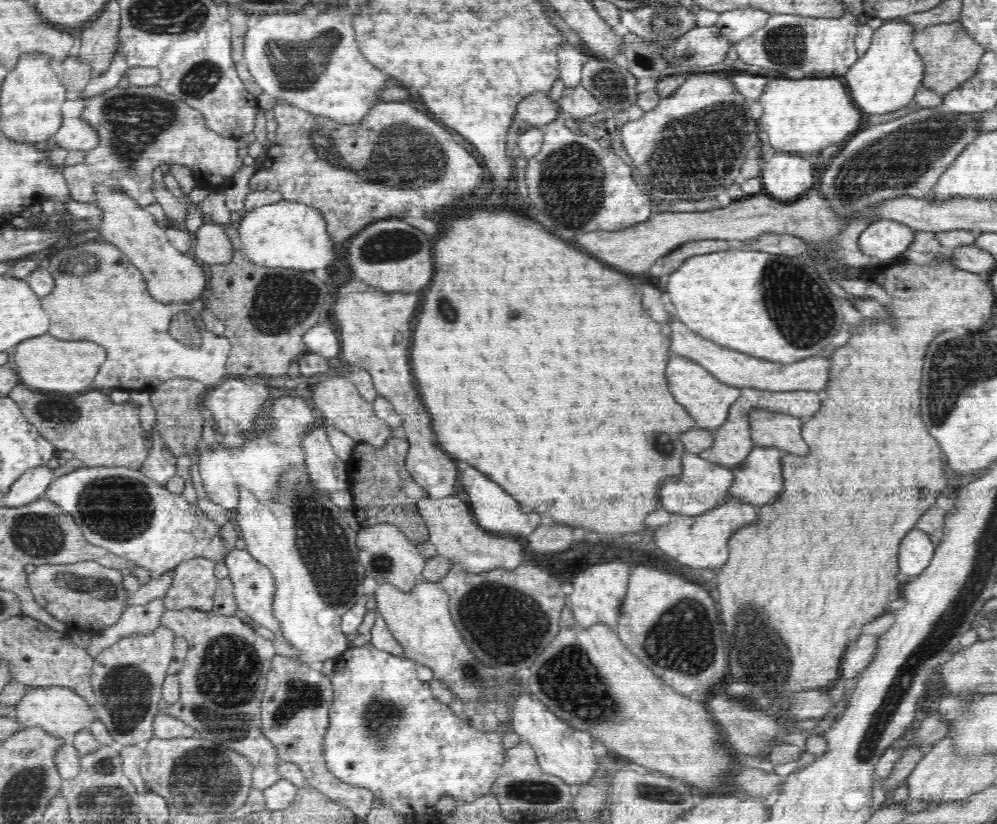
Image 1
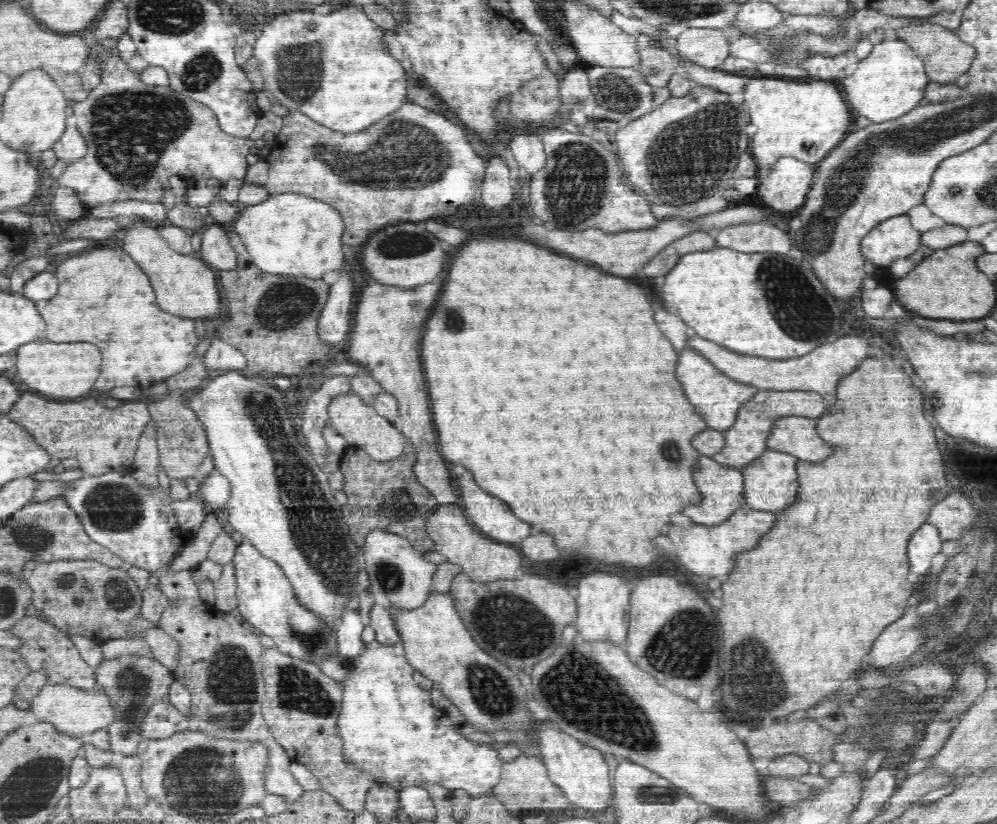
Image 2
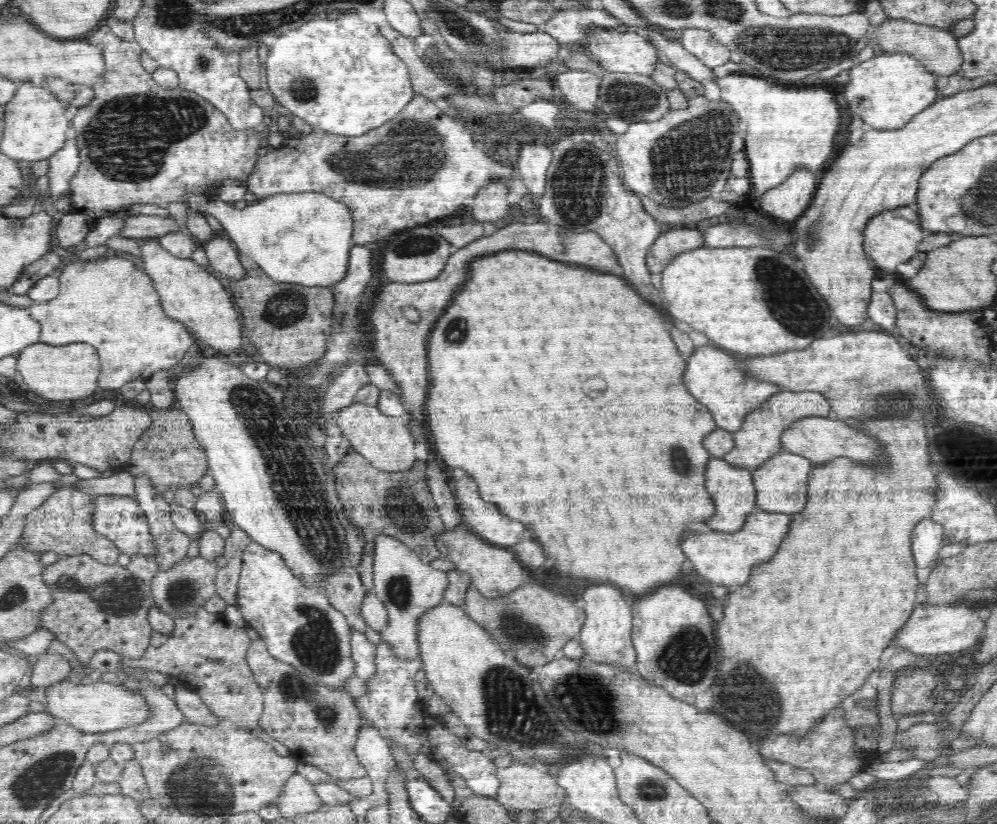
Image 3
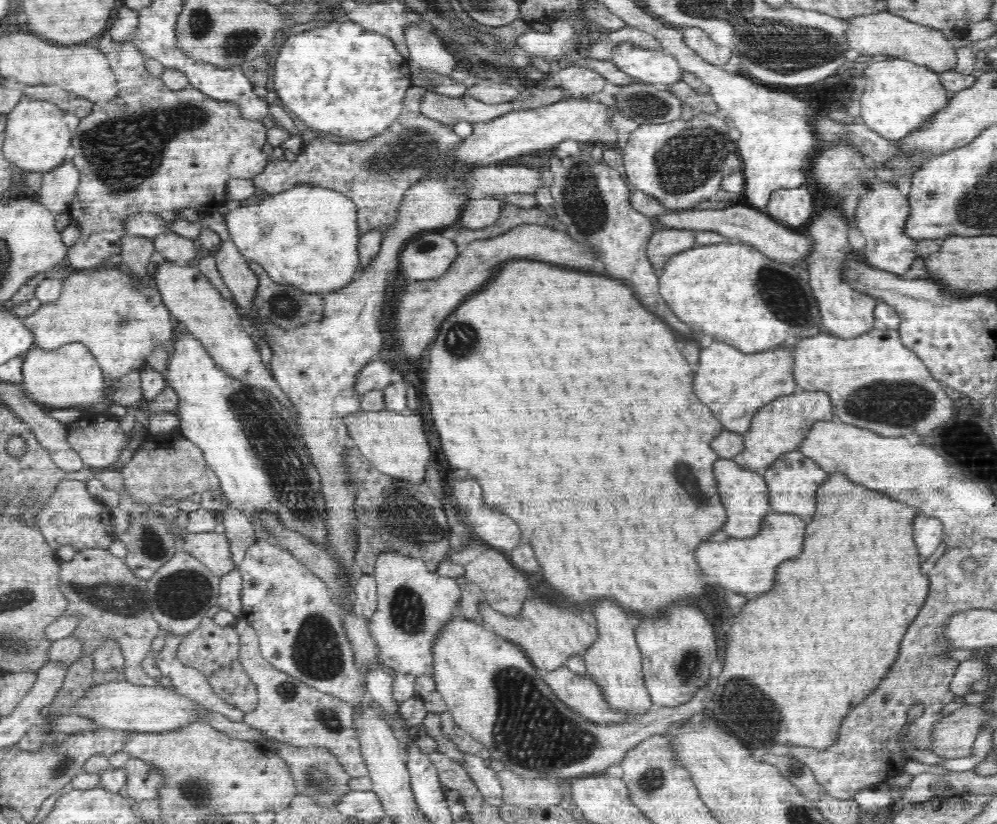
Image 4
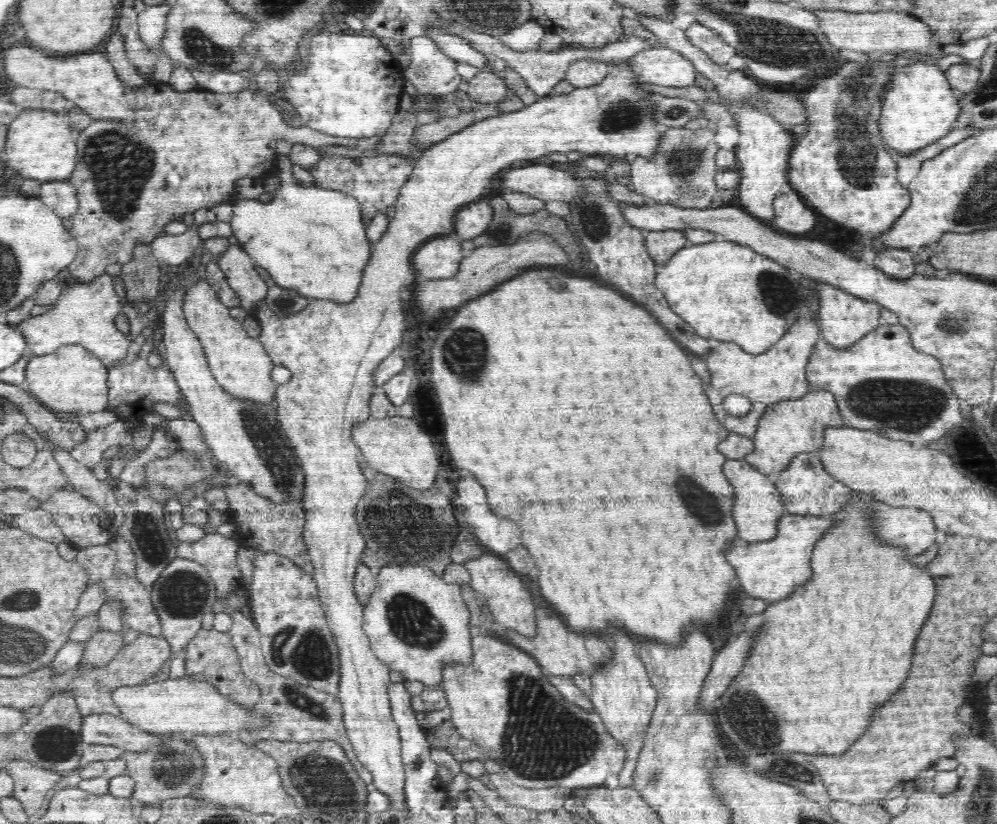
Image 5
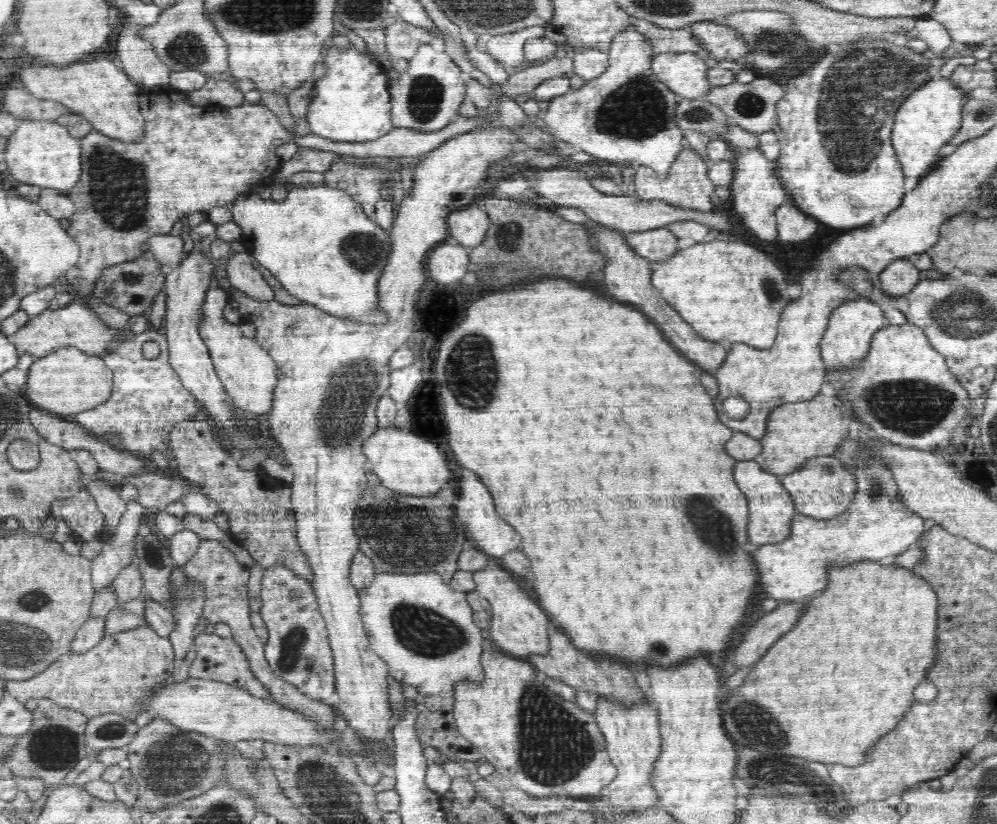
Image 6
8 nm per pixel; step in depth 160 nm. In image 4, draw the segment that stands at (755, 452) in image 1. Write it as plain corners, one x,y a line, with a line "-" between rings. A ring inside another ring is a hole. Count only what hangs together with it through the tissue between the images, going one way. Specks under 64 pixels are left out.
794,450
778,457
762,476
770,490
770,509
773,513
799,515
809,519
816,512
816,489
828,480
829,473
811,458

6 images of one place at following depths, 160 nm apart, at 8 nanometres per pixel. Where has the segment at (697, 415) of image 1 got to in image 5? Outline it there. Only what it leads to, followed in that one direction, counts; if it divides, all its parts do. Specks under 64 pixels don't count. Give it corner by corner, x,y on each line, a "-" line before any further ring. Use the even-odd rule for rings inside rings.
815,308
802,324
792,324
778,344
770,350
758,354
748,354
740,346
732,342
724,342
709,352
705,358
710,371
710,382
706,386
706,396
712,405
714,414
730,432
752,438
755,435
758,421
766,409
774,403
785,400
796,400
810,392
805,370
809,356
813,353
815,344
820,340
820,328
816,321
-
730,394
741,394
750,400
752,408
744,416
728,414
722,402

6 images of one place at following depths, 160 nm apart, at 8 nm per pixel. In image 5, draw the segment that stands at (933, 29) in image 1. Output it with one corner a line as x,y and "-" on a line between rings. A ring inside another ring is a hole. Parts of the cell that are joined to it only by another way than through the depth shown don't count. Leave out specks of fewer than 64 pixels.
818,10
812,11
818,18
821,32
826,35
828,41
837,49
856,51
871,54
878,52
902,53
912,51
930,57
935,62
942,59
938,56
943,51
938,43
932,41
931,29
916,17
906,13
874,12
874,13
850,13
847,11

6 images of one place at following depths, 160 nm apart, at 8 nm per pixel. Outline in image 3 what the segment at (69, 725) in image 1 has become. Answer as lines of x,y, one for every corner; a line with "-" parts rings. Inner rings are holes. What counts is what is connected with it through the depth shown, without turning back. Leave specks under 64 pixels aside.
95,678
82,683
64,680
49,685
45,690
45,711
66,722
76,730
104,733
144,722
150,715
149,706
141,693
133,692
120,684
98,682

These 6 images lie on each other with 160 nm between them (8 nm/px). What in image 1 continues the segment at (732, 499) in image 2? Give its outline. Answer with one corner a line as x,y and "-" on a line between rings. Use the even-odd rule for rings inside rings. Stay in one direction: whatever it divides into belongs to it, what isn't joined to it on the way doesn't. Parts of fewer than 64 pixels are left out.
684,453
682,474
678,478
670,478
664,482
660,489
660,505
671,514
697,517
730,500
729,490
732,484
734,472
730,471
730,468
711,463
694,453

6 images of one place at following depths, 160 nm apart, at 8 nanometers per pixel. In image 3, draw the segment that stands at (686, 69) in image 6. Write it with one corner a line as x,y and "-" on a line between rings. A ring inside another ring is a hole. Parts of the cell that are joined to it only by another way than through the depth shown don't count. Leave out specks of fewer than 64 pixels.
596,28
586,35
585,47
606,72
649,76
654,65
664,59
642,32

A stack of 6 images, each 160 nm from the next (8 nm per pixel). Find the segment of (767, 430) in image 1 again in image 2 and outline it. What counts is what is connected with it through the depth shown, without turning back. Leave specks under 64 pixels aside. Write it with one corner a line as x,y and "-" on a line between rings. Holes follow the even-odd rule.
802,416
779,418
765,440
767,448
791,454
802,461
824,460
832,454
833,448
818,436
816,421
816,418

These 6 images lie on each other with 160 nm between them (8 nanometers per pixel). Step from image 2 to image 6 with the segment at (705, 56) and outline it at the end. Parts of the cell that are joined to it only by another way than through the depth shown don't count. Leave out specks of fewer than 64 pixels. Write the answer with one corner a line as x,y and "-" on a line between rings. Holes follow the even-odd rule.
715,21
698,22
689,27
696,44
711,59
719,61
739,61
747,53
746,43
738,32

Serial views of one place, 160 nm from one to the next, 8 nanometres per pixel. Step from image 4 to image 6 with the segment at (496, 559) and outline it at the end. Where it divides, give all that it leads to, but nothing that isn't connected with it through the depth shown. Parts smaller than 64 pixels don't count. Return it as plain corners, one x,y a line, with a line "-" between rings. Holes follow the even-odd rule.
491,566
473,573
475,591
488,599
493,617
491,641
495,649
512,657
528,660
530,655
545,655
549,649
550,622
539,604
536,604
517,583
517,578
502,566

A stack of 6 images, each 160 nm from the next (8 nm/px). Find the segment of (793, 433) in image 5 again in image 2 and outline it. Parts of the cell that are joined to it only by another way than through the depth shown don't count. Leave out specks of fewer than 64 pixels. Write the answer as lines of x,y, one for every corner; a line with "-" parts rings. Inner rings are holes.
760,390
738,409
734,424
724,431
725,445
720,452
713,454
711,458
724,467
741,470
768,449
765,440
769,437
770,430
773,429
779,418
787,416
818,418
824,414
824,410
826,410
826,402
821,394
814,391

